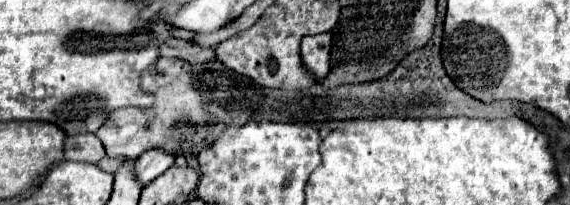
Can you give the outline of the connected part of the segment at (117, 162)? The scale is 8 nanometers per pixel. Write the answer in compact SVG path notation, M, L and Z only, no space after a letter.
M105 156L103 160L99 160L97 162L97 166L101 168L101 170L105 170L105 172L117 172L117 168L121 168L121 164L123 164L123 160L117 156L117 158L111 158L111 156Z

